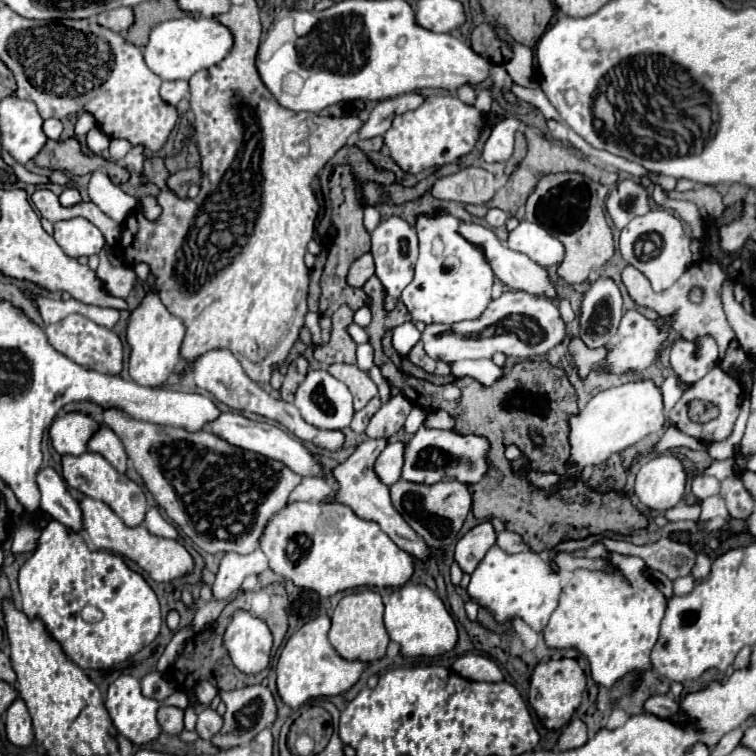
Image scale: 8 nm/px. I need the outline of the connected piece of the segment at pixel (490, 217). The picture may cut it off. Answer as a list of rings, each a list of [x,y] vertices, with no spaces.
[[[490,209],[484,219],[486,219],[486,223],[488,223],[490,227],[502,227],[502,225],[506,223],[508,215],[506,215],[504,211],[500,211],[500,209]]]

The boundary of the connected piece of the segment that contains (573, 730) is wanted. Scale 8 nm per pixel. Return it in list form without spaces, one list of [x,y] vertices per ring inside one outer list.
[[[574,717],[566,725],[566,729],[562,731],[562,735],[558,739],[558,749],[560,751],[576,749],[576,747],[582,747],[586,741],[588,741],[588,737],[586,737],[586,725],[578,717]]]

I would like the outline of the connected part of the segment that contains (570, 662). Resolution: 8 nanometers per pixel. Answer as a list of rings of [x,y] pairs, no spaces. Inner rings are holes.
[[[568,657],[550,659],[534,667],[532,679],[530,679],[528,701],[548,729],[560,729],[578,709],[584,689],[586,689],[586,675],[576,659],[568,659]]]

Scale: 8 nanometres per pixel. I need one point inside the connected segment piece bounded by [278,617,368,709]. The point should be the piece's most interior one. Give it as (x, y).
(309, 667)

